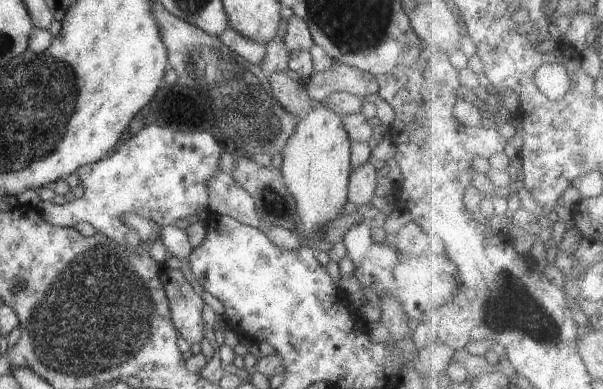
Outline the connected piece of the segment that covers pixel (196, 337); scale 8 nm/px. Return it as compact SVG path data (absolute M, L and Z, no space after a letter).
M160 266L159 278L164 286L171 320L177 332L191 344L200 344L207 326L202 318L204 300L194 291L181 269Z

